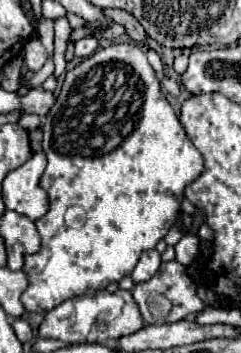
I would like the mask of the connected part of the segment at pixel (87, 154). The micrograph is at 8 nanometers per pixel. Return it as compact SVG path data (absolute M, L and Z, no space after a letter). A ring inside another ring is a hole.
M112 43L108 47L102 47L96 53L92 53L88 59L78 63L74 69L70 69L66 73L62 89L60 89L60 93L56 97L56 103L52 105L52 109L48 111L48 115L44 119L42 131L44 131L42 149L46 153L48 165L46 165L46 171L44 171L44 175L40 179L40 187L48 195L48 211L46 211L44 217L34 221L34 225L36 225L36 229L40 233L40 239L42 239L40 249L36 253L32 253L32 255L24 255L22 271L28 275L28 287L22 293L22 303L24 303L28 313L50 311L52 307L56 307L58 303L62 303L66 299L80 297L80 295L88 293L88 291L102 291L102 289L108 287L108 283L120 281L122 277L130 275L132 269L136 267L140 255L144 251L154 249L156 243L160 239L164 239L168 229L174 225L176 215L180 211L180 203L184 199L186 185L190 185L204 171L204 157L202 157L202 153L188 139L188 135L186 135L182 123L178 121L172 105L162 95L160 81L156 77L156 71L152 69L152 65L146 59L146 53L138 45L134 45L134 43Z

